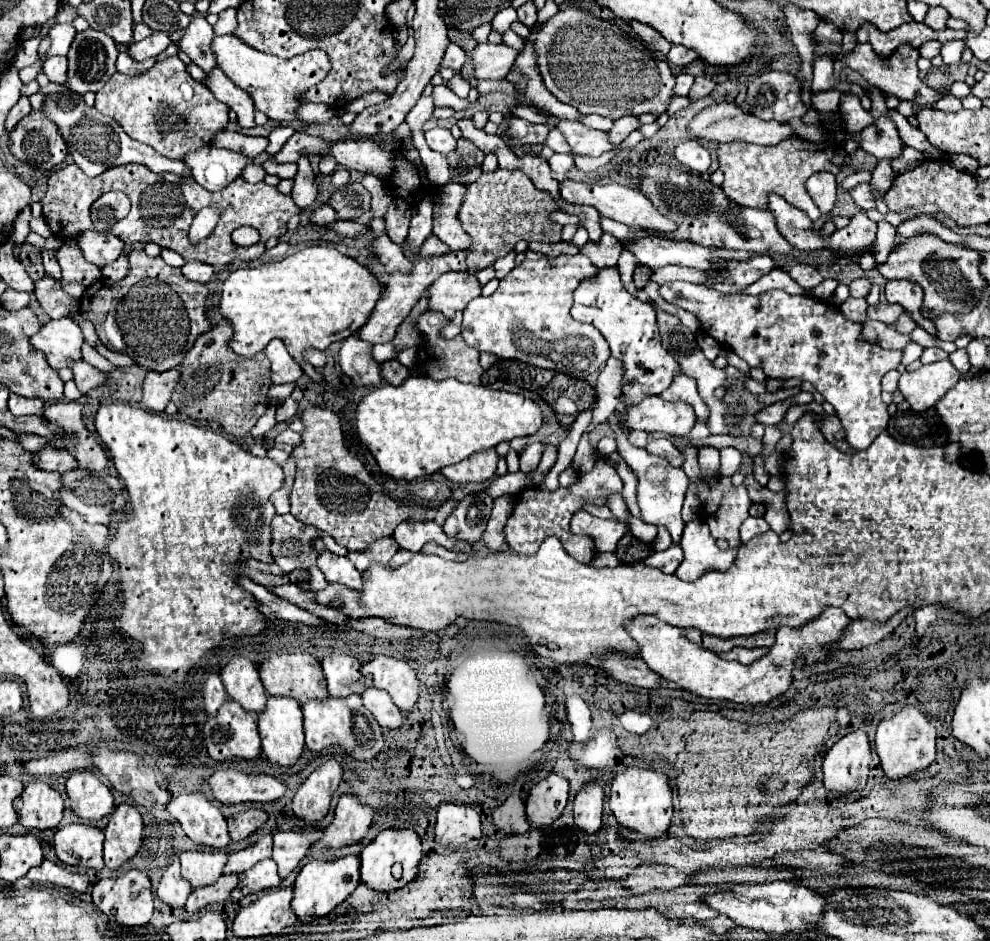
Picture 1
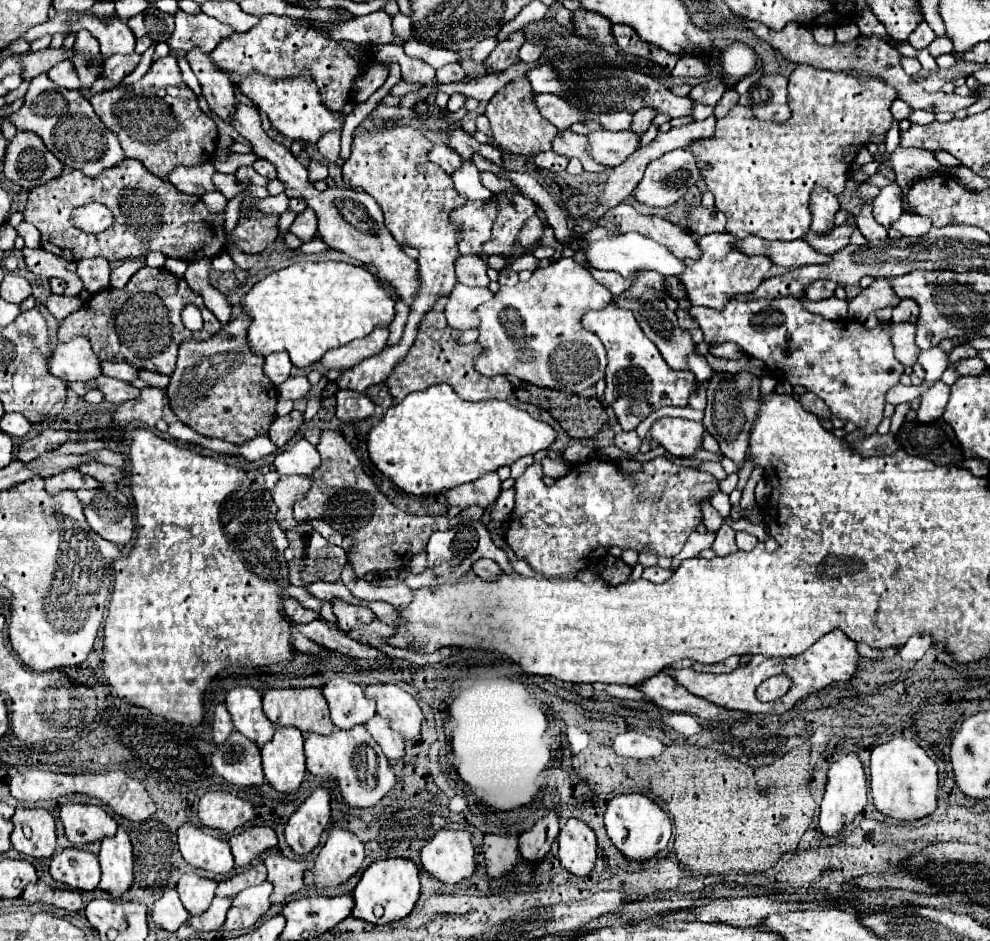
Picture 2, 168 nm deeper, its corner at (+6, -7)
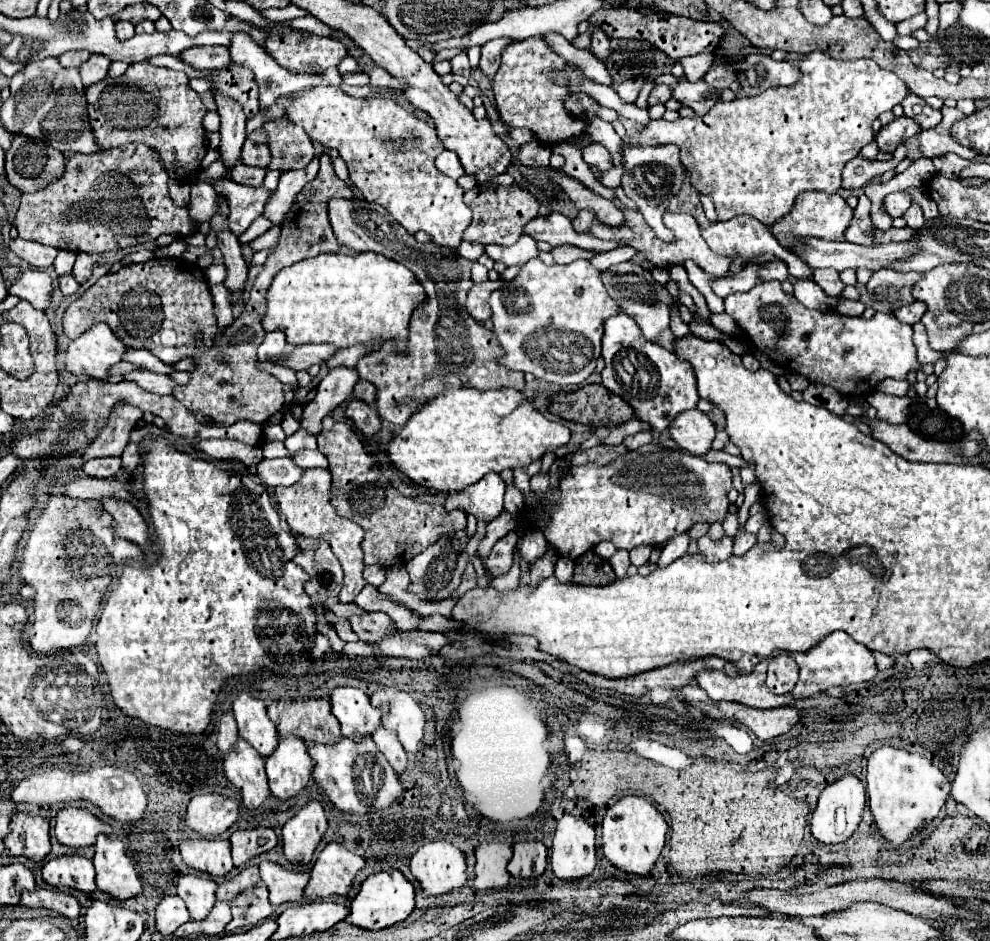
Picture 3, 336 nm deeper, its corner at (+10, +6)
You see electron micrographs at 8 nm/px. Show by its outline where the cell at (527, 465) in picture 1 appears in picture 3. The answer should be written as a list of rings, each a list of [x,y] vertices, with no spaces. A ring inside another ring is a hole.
[[[647,444],[637,450],[627,452],[625,456],[617,458],[615,462],[607,466],[583,464],[583,466],[569,468],[561,476],[561,482],[559,482],[561,498],[555,506],[551,506],[547,500],[547,496],[551,494],[549,490],[545,494],[537,494],[531,490],[529,500],[525,500],[525,508],[533,508],[531,522],[545,532],[547,542],[555,546],[561,556],[575,560],[581,554],[593,550],[603,540],[613,542],[615,548],[633,550],[635,546],[643,546],[643,544],[659,546],[665,540],[673,538],[673,534],[681,534],[681,530],[691,530],[693,524],[697,522],[703,522],[703,524],[723,522],[729,512],[727,492],[733,488],[731,478],[733,478],[731,468],[727,464],[707,462],[701,456],[693,456],[693,454],[671,450],[657,444]],[[537,510],[539,514],[549,512],[551,518],[537,520]]]

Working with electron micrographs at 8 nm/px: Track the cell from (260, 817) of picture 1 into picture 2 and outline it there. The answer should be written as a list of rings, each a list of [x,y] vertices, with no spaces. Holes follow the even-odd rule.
[[[247,827],[237,835],[229,837],[229,845],[235,857],[235,865],[245,867],[259,853],[277,845],[277,835],[271,827]]]

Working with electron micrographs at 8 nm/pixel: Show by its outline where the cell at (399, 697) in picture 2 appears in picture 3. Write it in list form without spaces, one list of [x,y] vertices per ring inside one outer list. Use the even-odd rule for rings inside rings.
[[[379,688],[371,704],[383,712],[383,726],[397,734],[407,754],[417,754],[423,746],[425,716],[419,704],[403,690]]]

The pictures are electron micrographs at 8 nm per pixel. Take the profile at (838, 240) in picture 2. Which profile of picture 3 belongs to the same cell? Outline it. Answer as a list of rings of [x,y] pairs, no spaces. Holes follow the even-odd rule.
[[[865,194],[859,196],[859,204],[855,208],[855,216],[845,232],[845,240],[847,242],[855,242],[855,244],[865,244],[865,246],[871,246],[871,244],[877,244],[873,240],[873,222],[869,218],[869,210],[871,210],[871,202]]]

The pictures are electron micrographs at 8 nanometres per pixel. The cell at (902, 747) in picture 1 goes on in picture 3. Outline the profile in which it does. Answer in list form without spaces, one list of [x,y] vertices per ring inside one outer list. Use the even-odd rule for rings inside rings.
[[[881,746],[871,754],[867,762],[865,790],[877,832],[893,848],[901,848],[915,832],[923,830],[933,818],[937,818],[951,792],[951,782],[925,756]]]

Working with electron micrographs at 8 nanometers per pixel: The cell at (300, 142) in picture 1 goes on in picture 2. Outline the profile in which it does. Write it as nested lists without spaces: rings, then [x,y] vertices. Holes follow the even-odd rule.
[[[257,159],[255,163],[253,163],[253,169],[259,173],[259,175],[263,175],[263,177],[267,177],[267,179],[275,179],[275,167],[273,167],[273,163],[269,163],[267,159]]]

